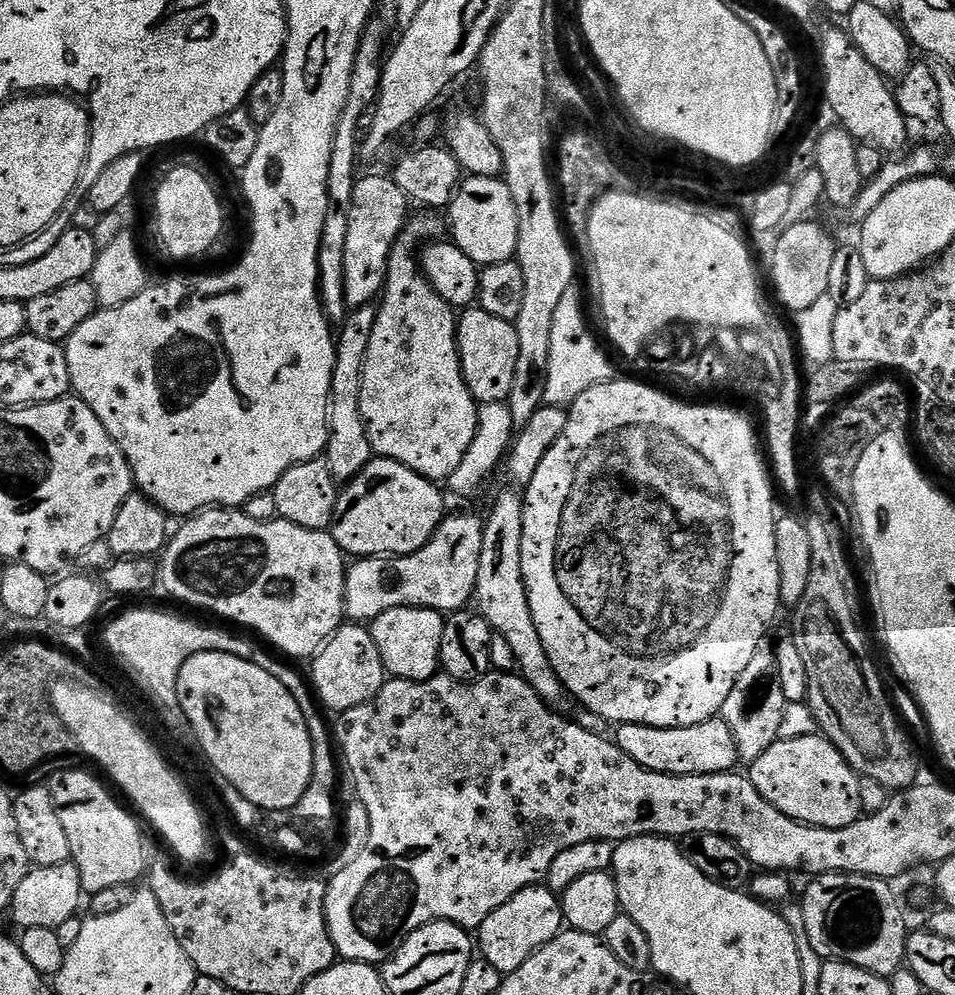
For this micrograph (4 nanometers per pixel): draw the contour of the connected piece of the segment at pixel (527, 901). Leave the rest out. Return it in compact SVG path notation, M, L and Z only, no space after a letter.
M543 883L532 884L526 890L518 890L510 902L502 902L502 906L482 922L478 930L478 952L483 960L494 966L494 970L507 974L518 970L530 954L542 950L542 946L546 946L546 942L555 938L564 927L561 897Z

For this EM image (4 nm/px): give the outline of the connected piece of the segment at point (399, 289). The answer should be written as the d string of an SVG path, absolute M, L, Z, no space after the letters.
M436 214L413 215L396 240L388 259L384 291L378 300L374 330L364 359L360 409L370 438L370 446L377 457L397 460L410 470L433 482L444 482L458 466L462 454L470 450L478 430L479 407L466 386L460 365L460 351L456 345L457 313L430 286L420 270L417 249L441 235L442 220Z

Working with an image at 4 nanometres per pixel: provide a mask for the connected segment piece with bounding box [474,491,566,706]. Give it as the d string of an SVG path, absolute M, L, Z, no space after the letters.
M516 492L502 493L493 502L484 520L474 604L492 627L493 633L506 638L516 659L519 675L542 697L545 704L556 706L560 699L565 699L566 693L563 682L550 666L550 658L546 658L546 646L542 646L542 638L538 638L538 626L534 626L534 614L530 614L530 602L522 578L524 501L521 493Z

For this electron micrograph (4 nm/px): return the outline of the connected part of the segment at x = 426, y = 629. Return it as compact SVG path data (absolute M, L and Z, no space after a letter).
M391 608L382 614L378 614L376 620L371 621L370 631L374 638L374 646L378 646L378 654L382 654L382 662L384 663L385 673L389 677L397 680L428 680L431 676L437 675L440 668L440 647L442 646L442 630L444 629L445 617L439 612L430 610L429 608Z

